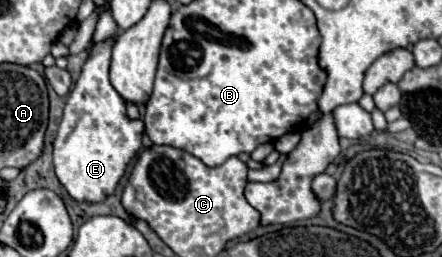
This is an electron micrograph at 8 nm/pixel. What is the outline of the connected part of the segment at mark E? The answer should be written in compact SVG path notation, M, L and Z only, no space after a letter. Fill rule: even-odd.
M114 40L92 46L92 56L86 60L74 90L68 94L54 140L56 176L78 202L102 202L110 196L118 180L124 176L126 166L142 146L144 122L128 118L124 98L108 80L112 44Z

